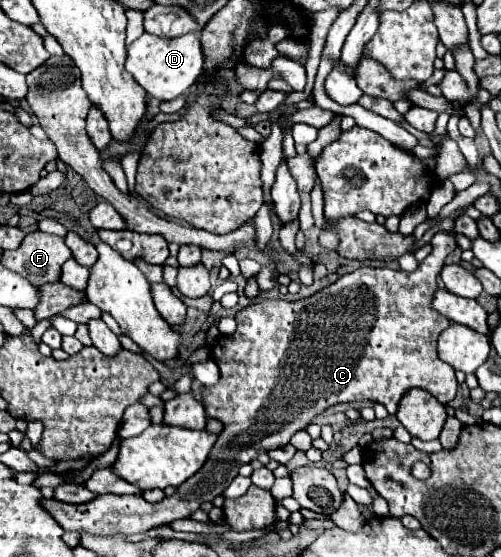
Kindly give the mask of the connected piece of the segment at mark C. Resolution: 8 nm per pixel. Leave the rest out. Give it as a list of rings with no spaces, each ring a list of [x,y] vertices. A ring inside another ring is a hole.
[[[438,232],[434,236],[434,250],[420,262],[418,270],[390,270],[362,266],[318,294],[288,302],[288,300],[262,300],[236,314],[238,328],[232,336],[218,336],[210,346],[210,358],[220,368],[220,380],[214,386],[202,388],[202,404],[208,418],[216,418],[224,424],[204,468],[192,480],[186,480],[170,498],[150,504],[142,496],[96,496],[88,504],[64,504],[58,500],[42,500],[44,508],[52,512],[54,520],[66,532],[114,536],[114,534],[140,534],[158,524],[170,524],[178,518],[188,518],[200,508],[202,502],[212,502],[220,496],[228,484],[238,476],[240,464],[250,464],[262,452],[282,448],[290,438],[306,428],[314,416],[338,402],[370,400],[384,404],[390,414],[396,414],[400,398],[412,390],[422,388],[430,392],[438,402],[450,404],[456,398],[458,382],[454,370],[438,358],[436,340],[438,334],[450,326],[450,320],[432,308],[432,298],[438,290],[438,274],[444,266],[444,258],[456,248],[456,236],[450,232]]]

